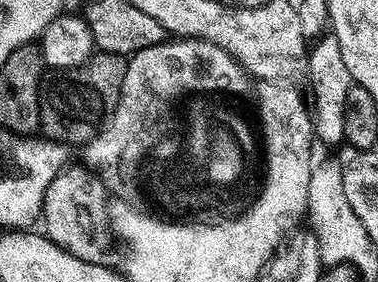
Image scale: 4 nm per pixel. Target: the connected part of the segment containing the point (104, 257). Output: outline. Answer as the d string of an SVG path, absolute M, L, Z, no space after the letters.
M66 164L51 179L41 205L40 220L43 225L45 221L44 236L63 251L75 255L75 259L83 259L83 263L116 266L122 260L123 253L117 250L118 242L115 240L113 224L109 221L110 200L105 184L92 168Z

